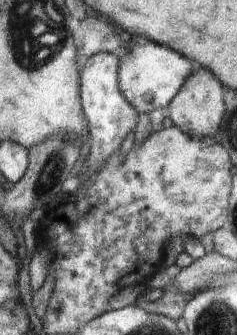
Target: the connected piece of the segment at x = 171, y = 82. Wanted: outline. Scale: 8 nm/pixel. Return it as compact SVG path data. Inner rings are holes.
M146 41L144 45L127 45L127 50L124 48L118 58L120 89L138 114L149 114L154 109L168 106L179 92L184 80L194 72L192 69L198 67L198 63L188 61L176 51L156 45L152 41Z

